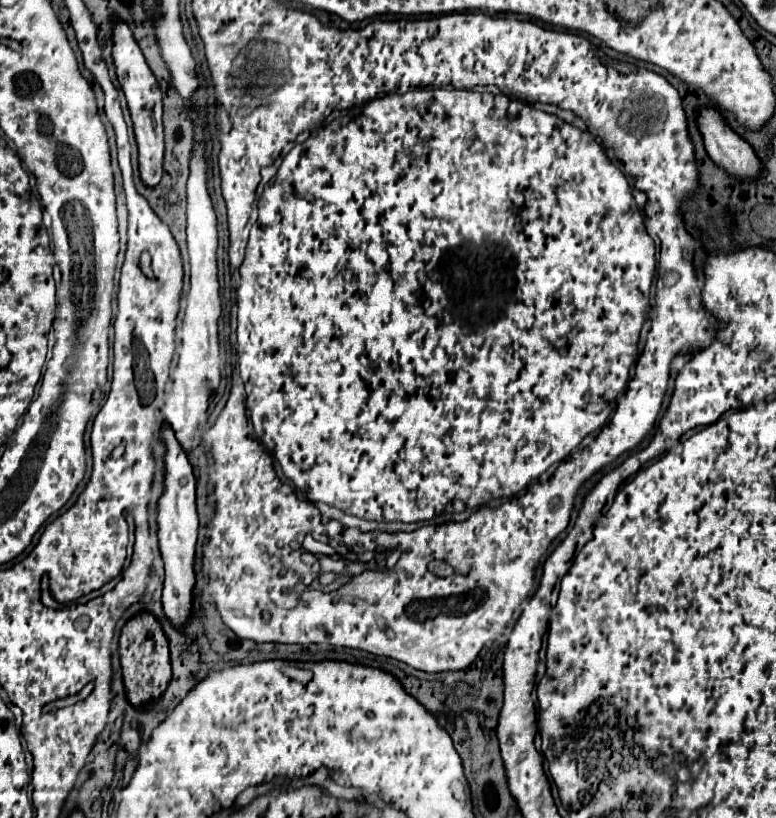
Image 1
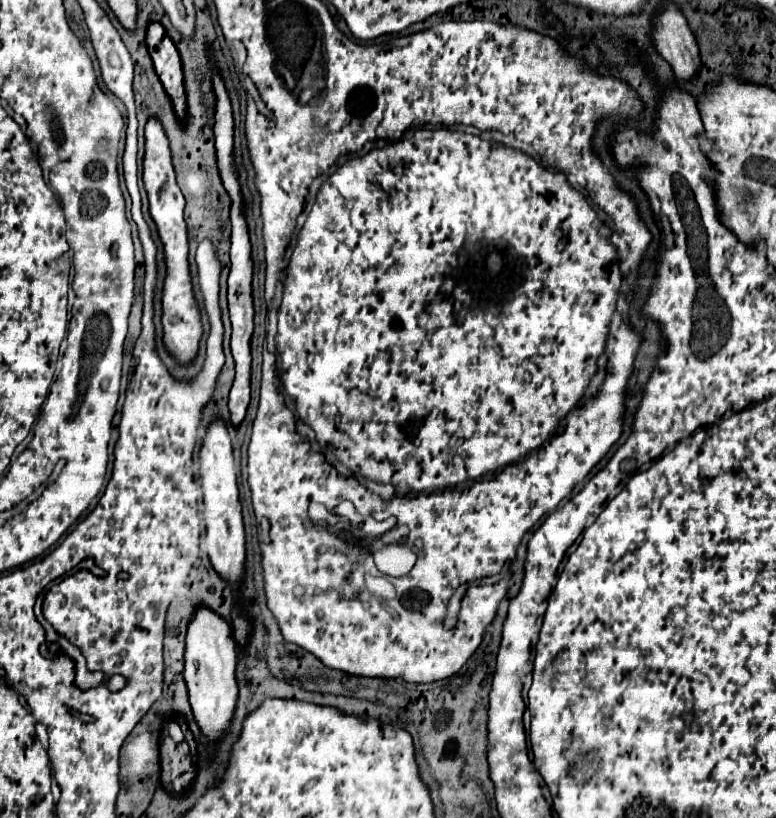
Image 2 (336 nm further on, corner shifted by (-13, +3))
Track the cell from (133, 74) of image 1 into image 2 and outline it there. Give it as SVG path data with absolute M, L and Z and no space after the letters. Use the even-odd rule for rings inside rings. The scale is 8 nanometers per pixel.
M150 117L146 123L146 155L144 155L144 187L150 199L150 215L158 227L160 239L164 243L164 255L166 255L166 267L168 275L164 281L164 343L170 349L170 353L182 361L188 363L194 359L198 351L198 341L202 337L202 323L200 323L200 311L196 305L196 299L192 295L190 285L190 271L188 271L188 239L186 239L186 223L182 217L184 209L184 197L176 185L174 167L172 167L172 155L170 155L170 141L164 133L164 127L158 117Z

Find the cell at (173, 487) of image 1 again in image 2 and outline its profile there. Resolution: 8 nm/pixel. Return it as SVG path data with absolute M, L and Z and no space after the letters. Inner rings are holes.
M196 605L192 619L186 631L186 651L184 651L184 679L190 693L190 705L196 715L196 723L204 727L204 735L208 735L208 747L222 737L228 729L234 705L236 705L236 641L232 635L232 625L228 619L212 611L210 607ZM234 649L234 651L224 651Z

